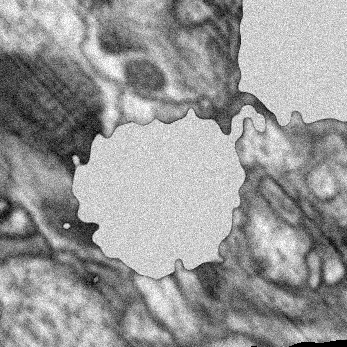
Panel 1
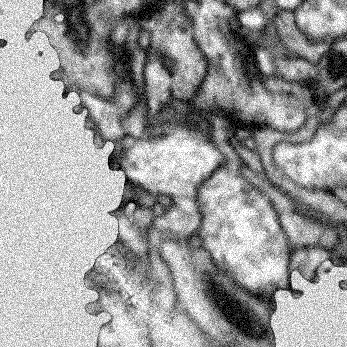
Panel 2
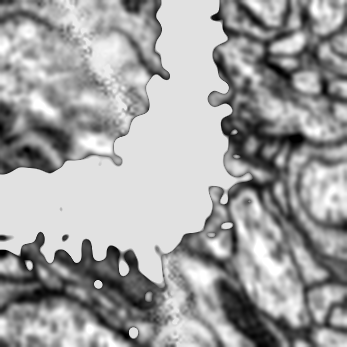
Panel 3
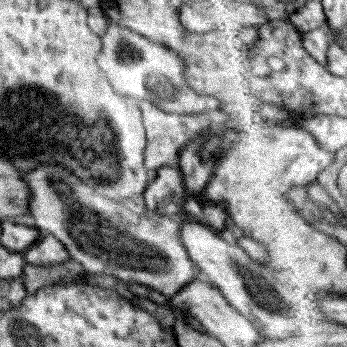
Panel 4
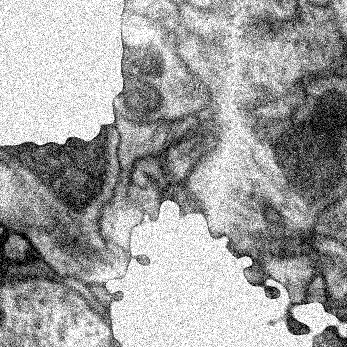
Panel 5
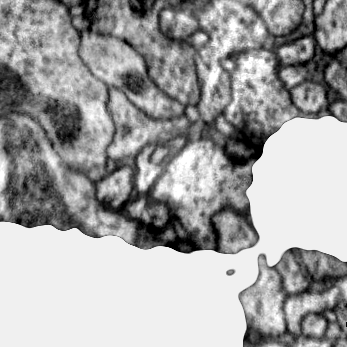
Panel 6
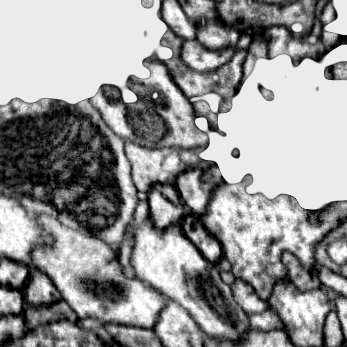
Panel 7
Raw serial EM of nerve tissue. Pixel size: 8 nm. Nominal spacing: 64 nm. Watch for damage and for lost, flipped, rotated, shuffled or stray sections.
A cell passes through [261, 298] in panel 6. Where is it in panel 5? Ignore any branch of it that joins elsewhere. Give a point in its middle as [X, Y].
[292, 273]

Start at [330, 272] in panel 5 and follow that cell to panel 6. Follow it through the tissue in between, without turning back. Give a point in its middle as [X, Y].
[315, 326]

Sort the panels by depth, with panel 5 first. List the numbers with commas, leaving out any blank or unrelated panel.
5, 7, 1, 4, 6, 3, 2

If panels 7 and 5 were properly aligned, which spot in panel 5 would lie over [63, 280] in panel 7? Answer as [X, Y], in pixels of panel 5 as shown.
[39, 241]

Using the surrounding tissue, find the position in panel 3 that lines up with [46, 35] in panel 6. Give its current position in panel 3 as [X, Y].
[44, 61]

